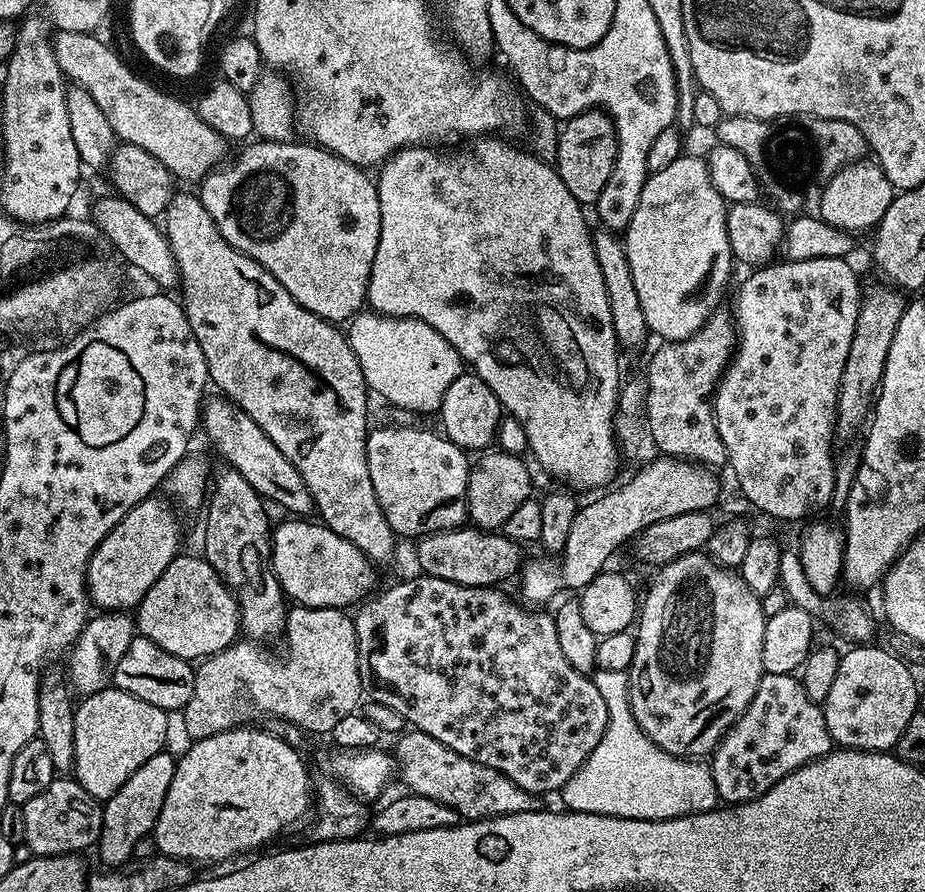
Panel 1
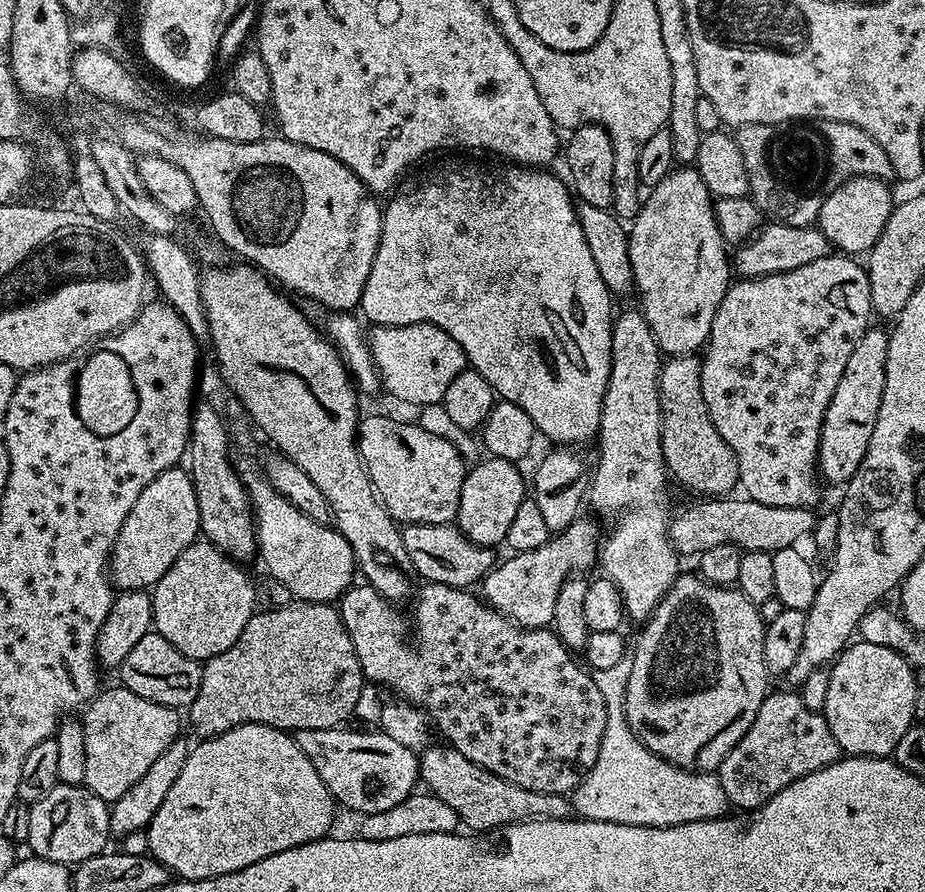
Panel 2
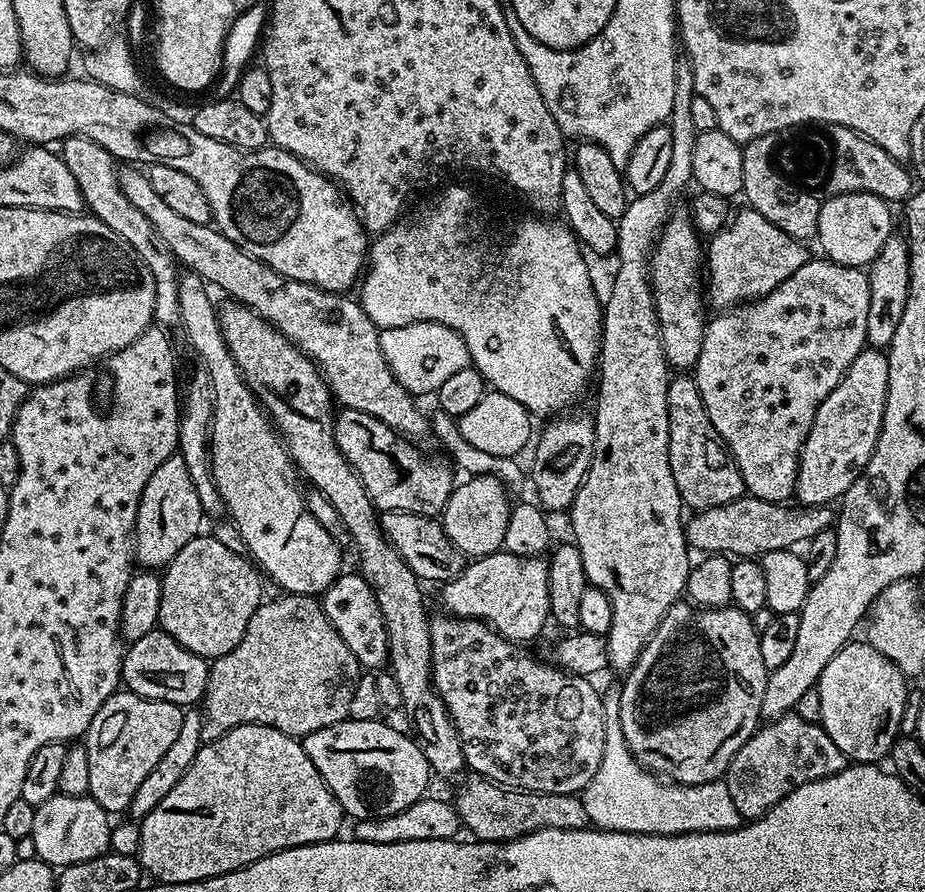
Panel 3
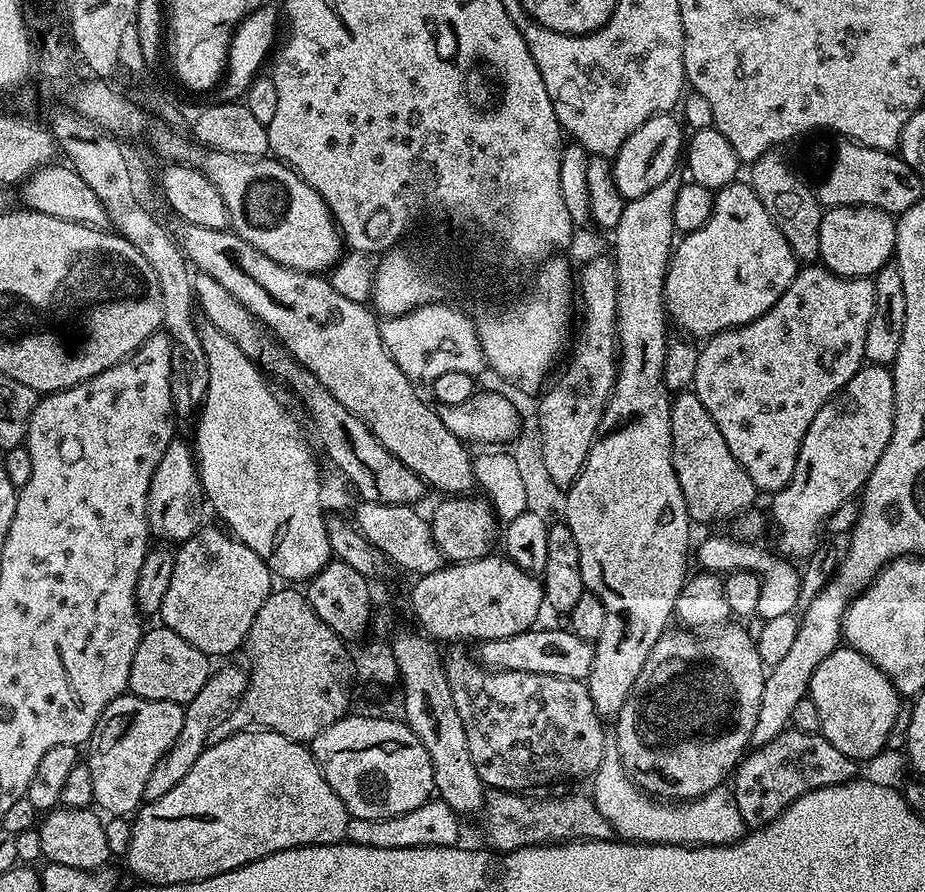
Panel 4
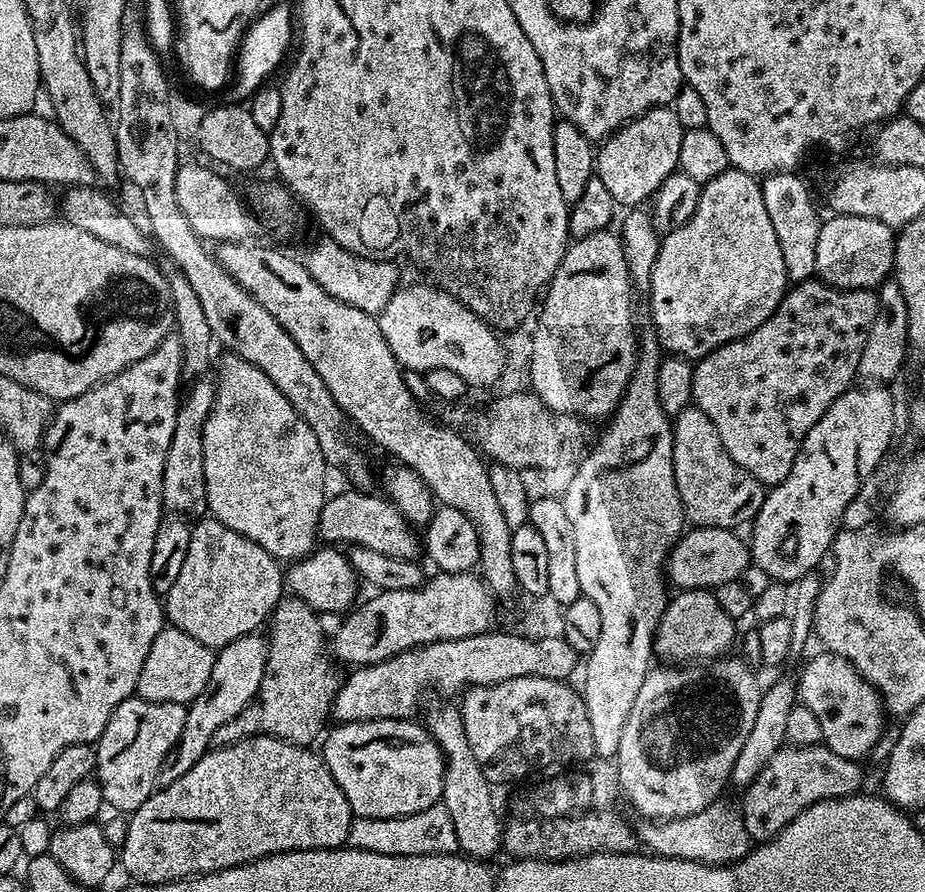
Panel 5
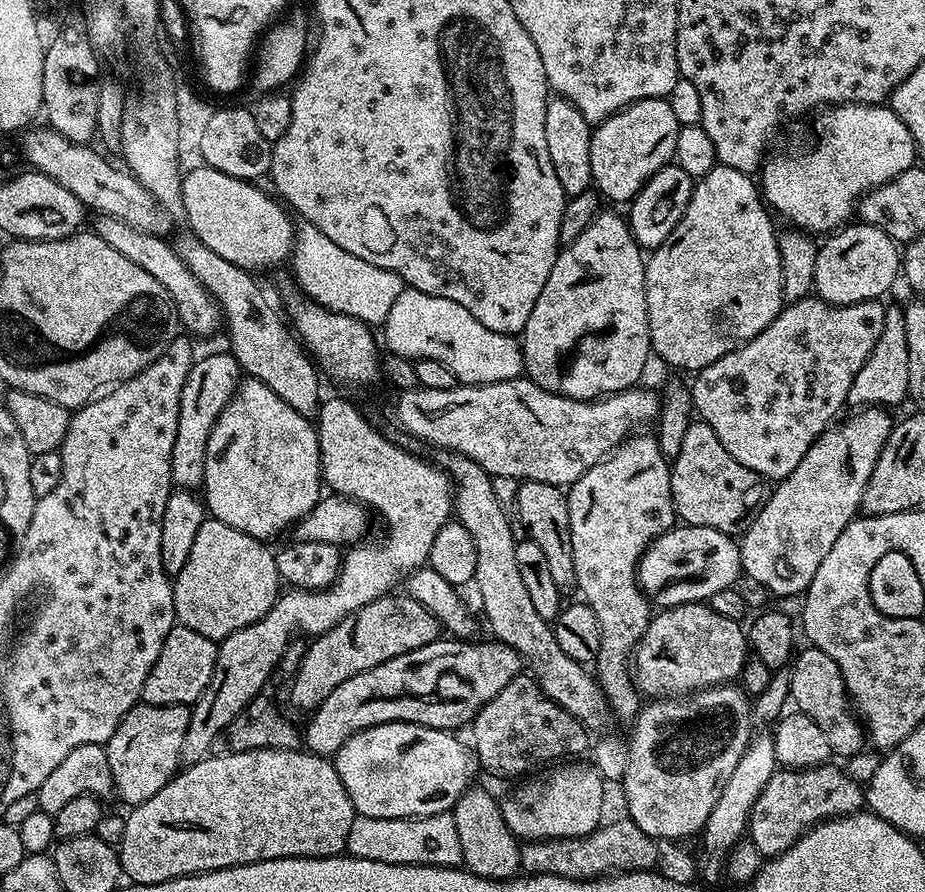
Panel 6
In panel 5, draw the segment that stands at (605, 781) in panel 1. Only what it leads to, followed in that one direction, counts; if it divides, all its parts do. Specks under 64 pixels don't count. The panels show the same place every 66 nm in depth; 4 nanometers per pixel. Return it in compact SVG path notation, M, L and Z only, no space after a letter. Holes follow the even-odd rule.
M723 799L715 800L706 810L698 810L698 814L690 814L686 818L673 820L641 819L635 825L636 838L644 844L649 853L657 856L669 856L679 860L696 860L700 864L734 864L737 860L752 851L754 842L750 834L746 834L744 820L740 816L739 807L724 804Z

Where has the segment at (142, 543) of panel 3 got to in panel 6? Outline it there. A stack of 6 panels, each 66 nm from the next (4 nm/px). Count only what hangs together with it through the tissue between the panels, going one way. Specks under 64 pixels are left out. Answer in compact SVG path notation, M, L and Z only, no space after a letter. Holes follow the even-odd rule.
M231 351L216 352L213 356L204 356L195 361L186 378L186 386L182 386L182 398L178 406L178 434L174 434L174 450L170 454L170 470L172 471L172 483L180 490L196 490L203 485L204 471L206 470L206 446L210 442L210 430L214 430L214 422L222 414L222 410L230 402L230 398L236 393L236 387L240 385L242 369Z

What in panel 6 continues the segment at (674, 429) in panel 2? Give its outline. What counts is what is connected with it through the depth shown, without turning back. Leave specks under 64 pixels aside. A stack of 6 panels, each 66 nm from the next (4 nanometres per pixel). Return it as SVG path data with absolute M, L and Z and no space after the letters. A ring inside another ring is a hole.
M693 419L682 437L682 450L678 450L678 458L671 461L670 467L672 501L684 524L706 526L736 538L752 525L768 501L769 481L742 466L738 458L730 458L726 446L718 442L718 434L710 430L705 420Z

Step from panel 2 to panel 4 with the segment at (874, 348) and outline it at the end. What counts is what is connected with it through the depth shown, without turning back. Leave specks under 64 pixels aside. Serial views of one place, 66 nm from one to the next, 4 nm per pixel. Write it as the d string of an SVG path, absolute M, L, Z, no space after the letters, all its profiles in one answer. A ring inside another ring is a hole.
M865 363L854 374L854 378L850 378L850 382L846 382L846 386L842 386L840 392L836 392L826 402L826 406L822 406L822 410L818 410L818 415L814 417L814 422L810 422L810 430L806 430L806 438L802 438L802 446L798 450L798 462L794 462L794 474L790 478L790 482L786 482L786 486L782 491L775 493L771 497L772 500L772 516L770 512L770 520L776 523L776 545L775 551L785 558L807 558L821 543L822 529L825 527L827 520L835 511L847 500L853 499L863 489L864 484L870 478L870 474L874 470L874 466L878 462L878 458L882 458L882 450L886 450L886 446L890 442L890 434L894 430L894 378L892 377L891 367L882 364Z

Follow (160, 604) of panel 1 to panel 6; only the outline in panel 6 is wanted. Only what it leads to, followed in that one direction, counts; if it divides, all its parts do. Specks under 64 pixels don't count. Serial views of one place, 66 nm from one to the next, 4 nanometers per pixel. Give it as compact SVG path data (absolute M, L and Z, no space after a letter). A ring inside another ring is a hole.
M205 518L194 538L190 558L186 558L186 566L182 566L182 570L172 580L176 624L198 630L202 638L219 642L261 620L272 609L276 597L282 591L276 558L273 549L268 547L265 541L256 540L242 530L234 530L234 526L226 526L226 522Z

